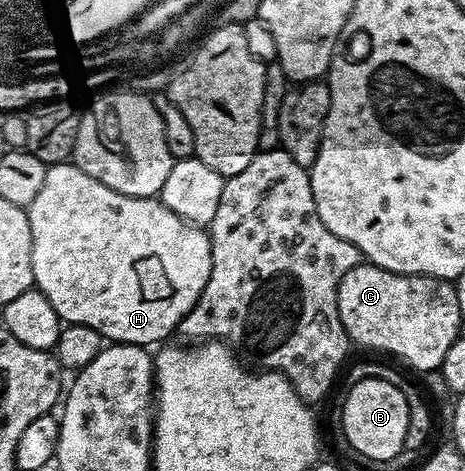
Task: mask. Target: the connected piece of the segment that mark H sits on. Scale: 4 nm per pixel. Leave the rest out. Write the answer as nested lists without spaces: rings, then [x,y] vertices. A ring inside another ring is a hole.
[[[75,163],[54,164],[49,167],[46,179],[42,181],[42,190],[38,190],[34,202],[26,209],[30,222],[30,234],[32,235],[32,279],[37,292],[42,293],[54,306],[54,310],[60,315],[64,324],[81,324],[90,326],[90,330],[98,330],[105,341],[117,344],[139,344],[141,346],[159,345],[167,341],[171,332],[175,333],[184,321],[184,315],[198,302],[206,282],[210,278],[210,266],[212,255],[210,254],[210,238],[203,227],[191,224],[182,219],[174,210],[170,210],[159,199],[146,196],[127,196],[118,190],[110,190],[98,178],[90,178]]]

